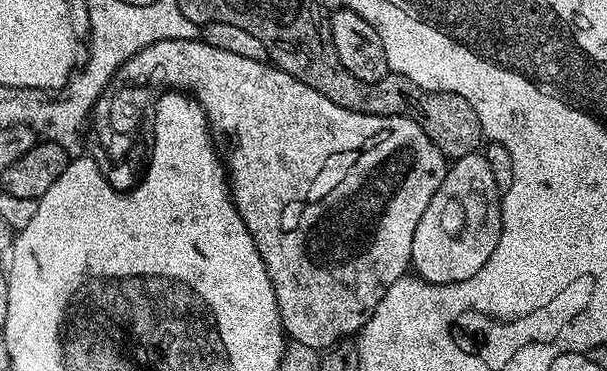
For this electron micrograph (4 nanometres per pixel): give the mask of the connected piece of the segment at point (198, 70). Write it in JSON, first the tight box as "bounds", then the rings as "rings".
{"bounds":[127,38,449,350],"rings":[[[202,38],[155,42],[153,46],[145,46],[145,50],[141,50],[127,61],[131,64],[131,76],[140,76],[142,80],[163,80],[163,85],[168,90],[182,90],[194,96],[195,101],[201,105],[204,114],[207,115],[207,122],[212,133],[220,141],[223,139],[227,143],[225,167],[229,173],[231,198],[273,282],[284,333],[294,343],[320,350],[334,348],[340,340],[358,334],[365,326],[365,322],[369,322],[373,310],[377,310],[377,302],[381,302],[385,290],[389,290],[393,282],[408,275],[411,268],[413,234],[417,234],[417,222],[421,222],[421,214],[425,214],[429,202],[433,202],[433,194],[437,194],[437,186],[445,182],[449,161],[441,154],[441,150],[437,150],[429,134],[425,134],[425,130],[421,130],[421,126],[417,126],[415,120],[404,116],[374,116],[345,110],[345,106],[337,106],[337,102],[329,102],[325,94],[313,90],[313,86],[305,86],[305,82],[275,67],[274,63],[245,58],[244,55],[233,54],[230,50],[217,50],[217,46],[209,46]]]}

